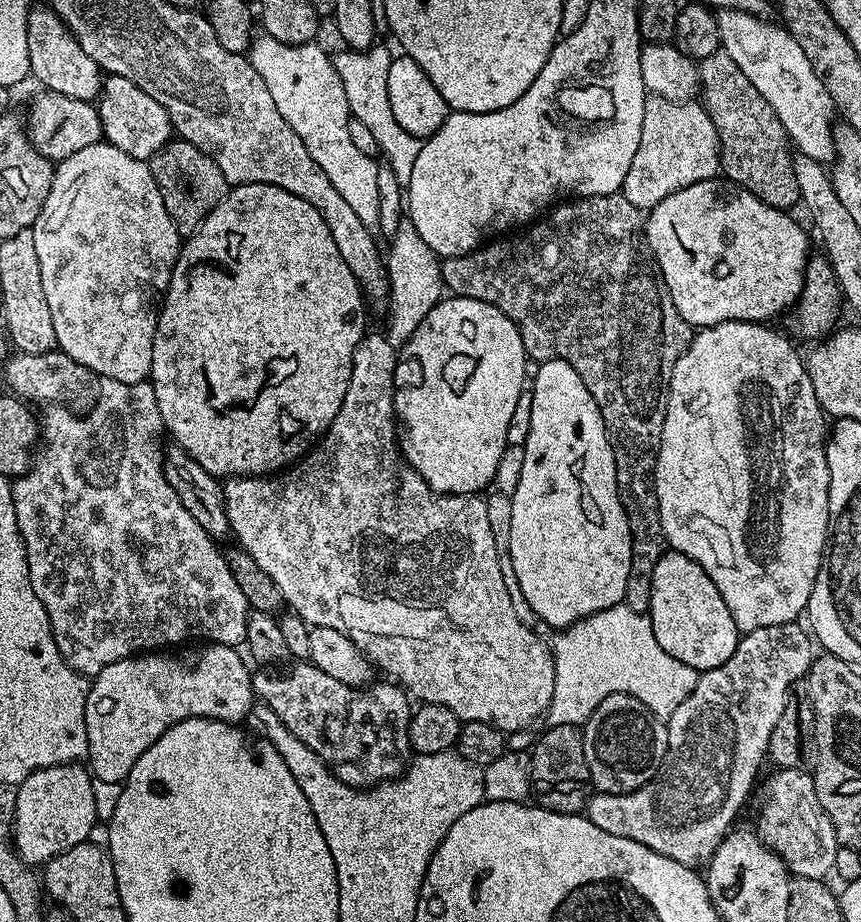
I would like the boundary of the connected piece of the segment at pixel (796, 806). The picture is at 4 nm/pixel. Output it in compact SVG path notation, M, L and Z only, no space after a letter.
M781 768L773 773L760 796L754 831L768 848L784 859L793 877L824 880L835 866L838 841L826 810L822 810L822 802L818 802L813 773L802 768Z

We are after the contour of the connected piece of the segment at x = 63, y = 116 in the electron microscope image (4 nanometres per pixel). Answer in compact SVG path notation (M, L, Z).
M47 90L39 94L26 111L26 131L30 142L46 159L59 162L104 140L100 110L95 103Z

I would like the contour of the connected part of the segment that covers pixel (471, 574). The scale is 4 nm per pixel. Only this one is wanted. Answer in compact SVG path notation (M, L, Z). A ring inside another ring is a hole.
M369 331L358 342L354 350L354 362L350 374L350 386L346 386L346 398L330 422L328 431L318 443L301 459L279 474L267 478L238 476L223 485L224 505L228 515L228 527L235 536L235 543L258 562L266 574L278 586L280 599L308 626L329 628L346 634L357 648L372 661L377 669L389 672L393 681L399 682L417 701L425 704L441 704L449 707L462 722L477 720L493 724L507 734L531 729L536 719L543 717L554 698L554 662L547 643L535 636L533 629L521 622L510 602L510 590L502 579L502 566L498 566L498 546L494 546L494 534L490 531L490 518L486 514L487 499L483 495L445 496L435 492L424 479L414 471L408 461L400 455L396 438L396 421L392 407L392 383L396 373L397 349L390 346L387 335Z

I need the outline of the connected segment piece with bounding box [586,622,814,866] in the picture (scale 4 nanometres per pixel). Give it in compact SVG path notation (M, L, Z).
M796 622L779 624L778 626L766 626L753 632L743 633L740 641L736 643L734 654L730 654L730 658L726 662L722 662L722 666L711 668L709 672L700 673L700 681L698 686L694 686L694 690L690 690L690 698L686 698L686 702L682 702L682 706L678 706L678 710L674 710L674 714L667 717L668 749L665 752L665 757L662 758L659 770L654 774L654 778L650 778L650 782L646 782L641 788L633 792L610 794L606 790L600 790L589 795L586 809L588 820L594 822L594 826L598 826L598 830L606 830L606 834L618 834L618 838L630 838L634 842L642 842L642 846L650 846L650 850L654 850L666 858L674 858L674 862L682 862L689 866L700 866L711 860L712 855L716 852L716 847L723 842L725 836L733 827L734 821L732 819L739 814L740 807L747 802L748 791L751 790L752 783L755 782L756 775L760 772L760 763L765 763L770 734L774 734L774 726L778 726L778 718L782 718L784 700L788 697L789 692L793 691L795 685L792 683L795 680L803 681L807 677L808 668L813 662L813 641L810 639L809 633L805 629L804 633L798 625L799 623Z

